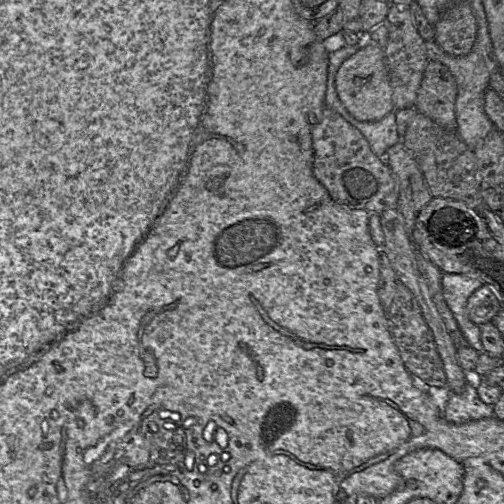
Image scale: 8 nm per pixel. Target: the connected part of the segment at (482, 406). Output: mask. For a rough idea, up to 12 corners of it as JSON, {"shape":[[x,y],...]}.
{"shape":[[473,377],[450,393],[445,420],[456,425],[493,416]]}

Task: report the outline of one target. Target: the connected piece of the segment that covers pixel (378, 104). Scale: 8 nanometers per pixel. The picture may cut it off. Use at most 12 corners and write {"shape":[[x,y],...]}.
{"shape":[[361,46],[335,88],[359,121],[396,111],[384,49]]}

